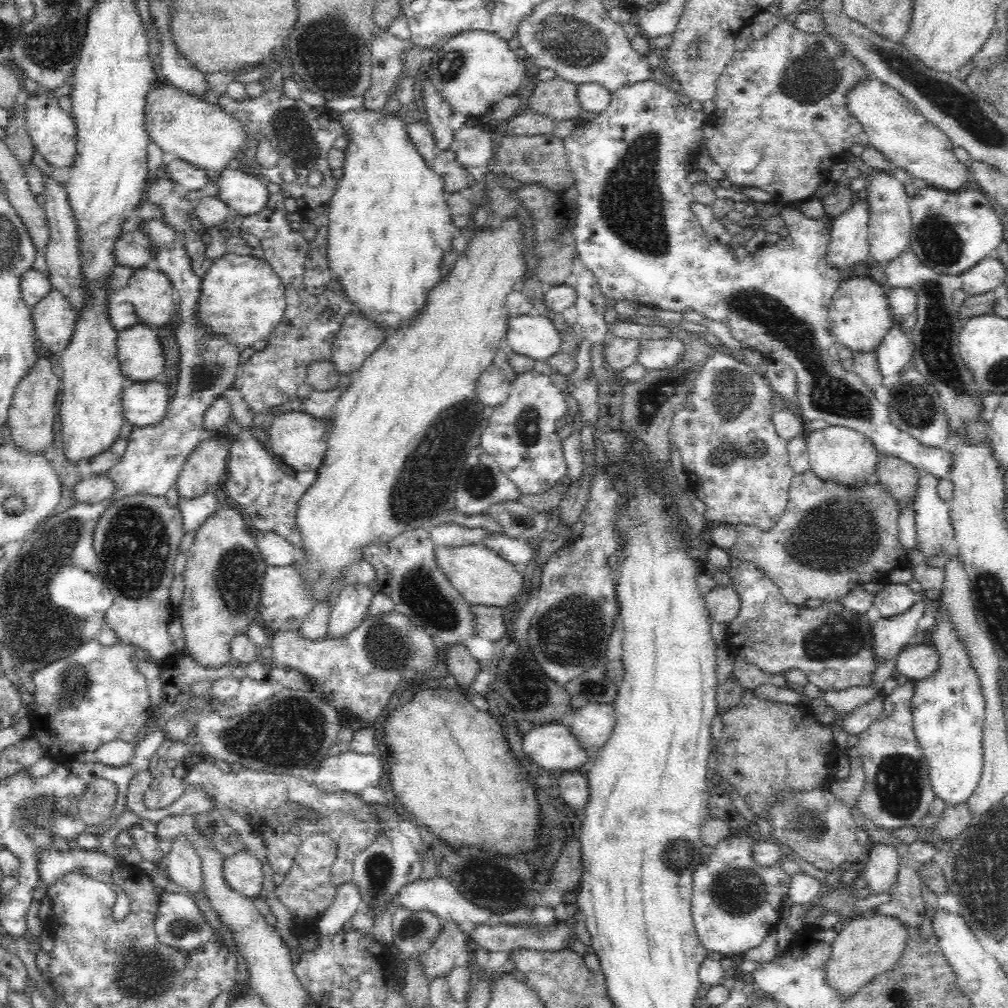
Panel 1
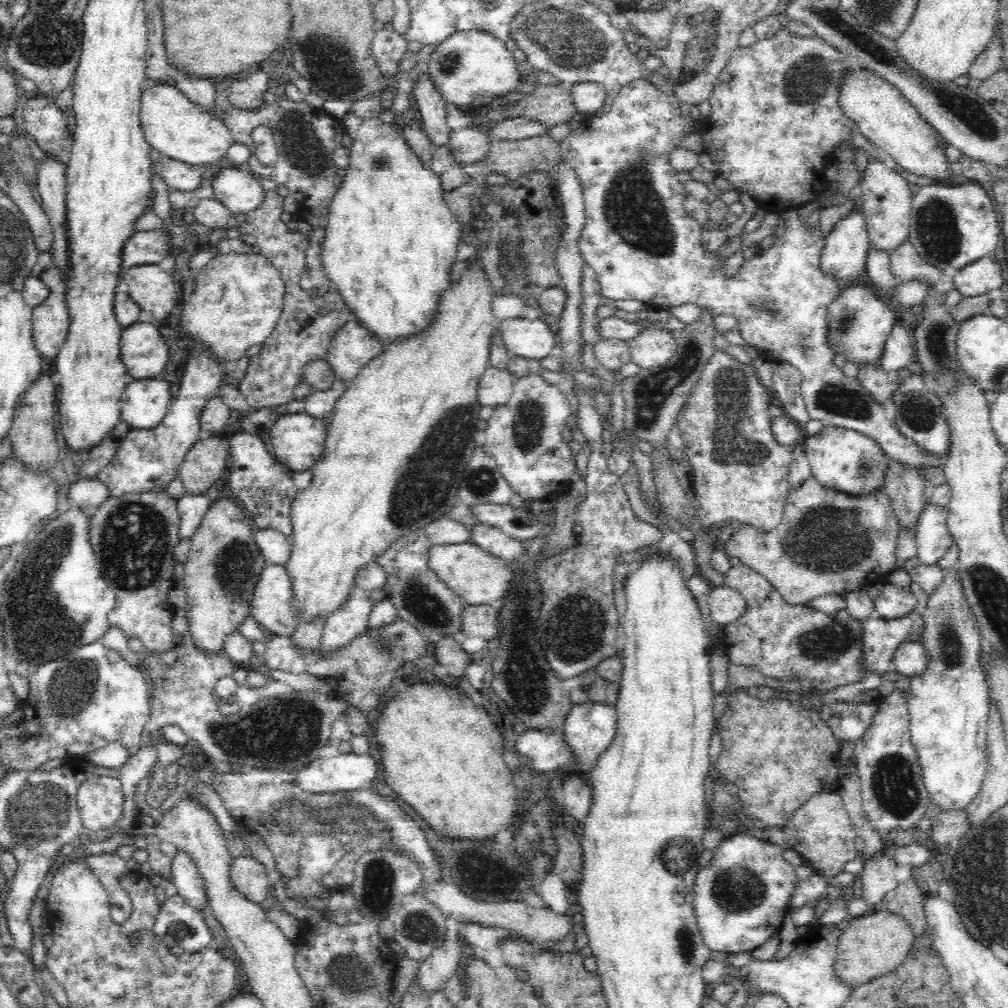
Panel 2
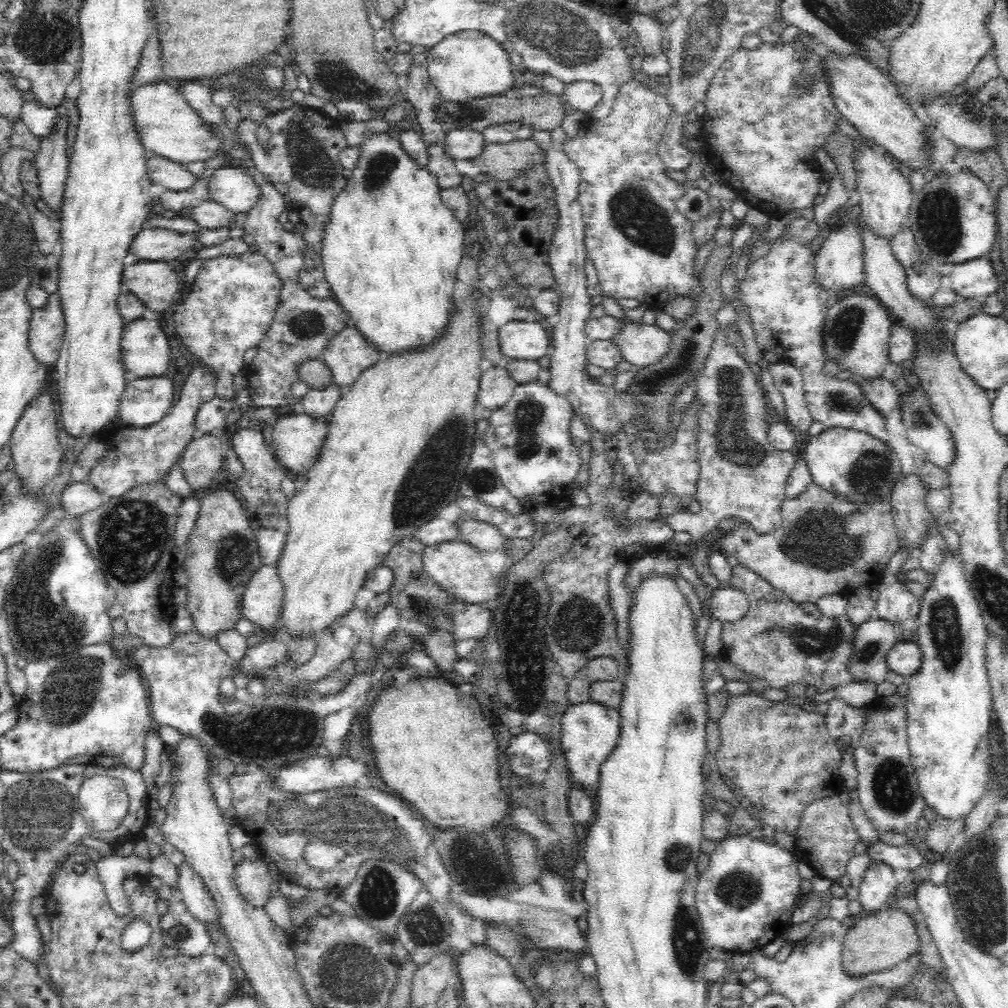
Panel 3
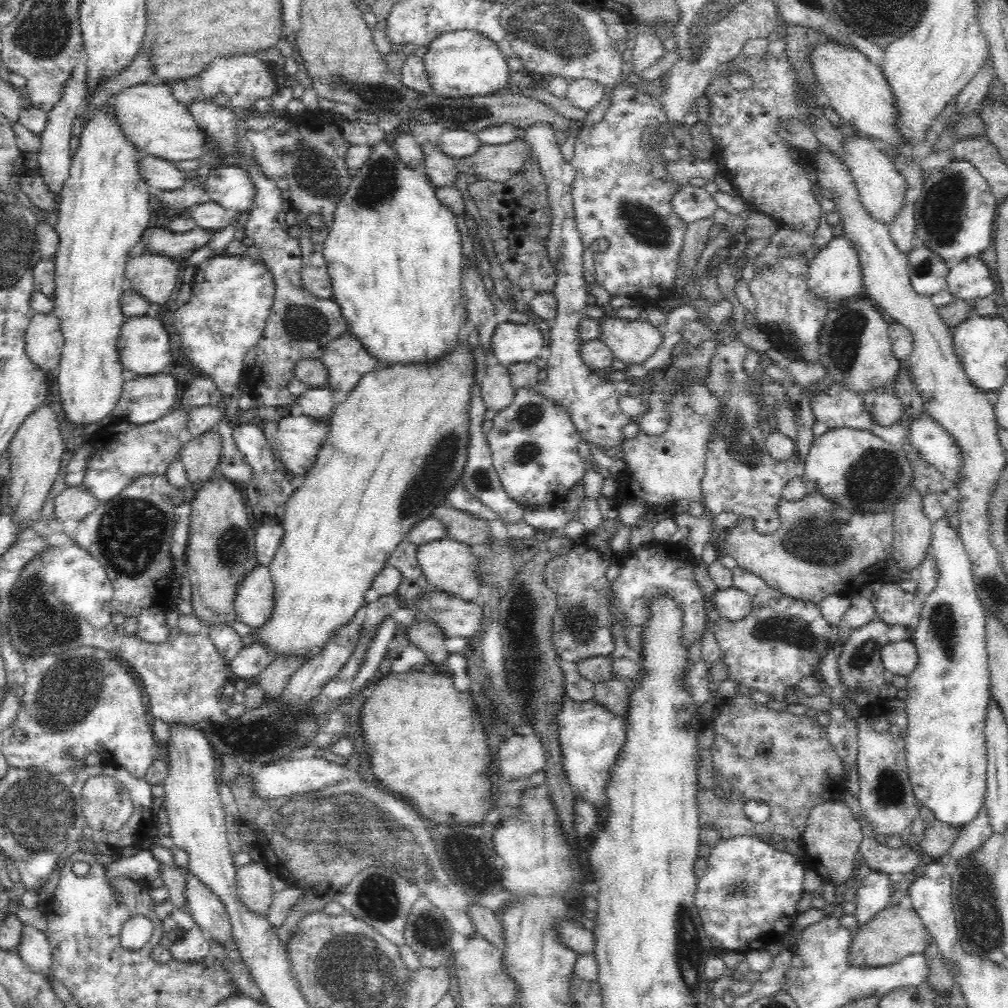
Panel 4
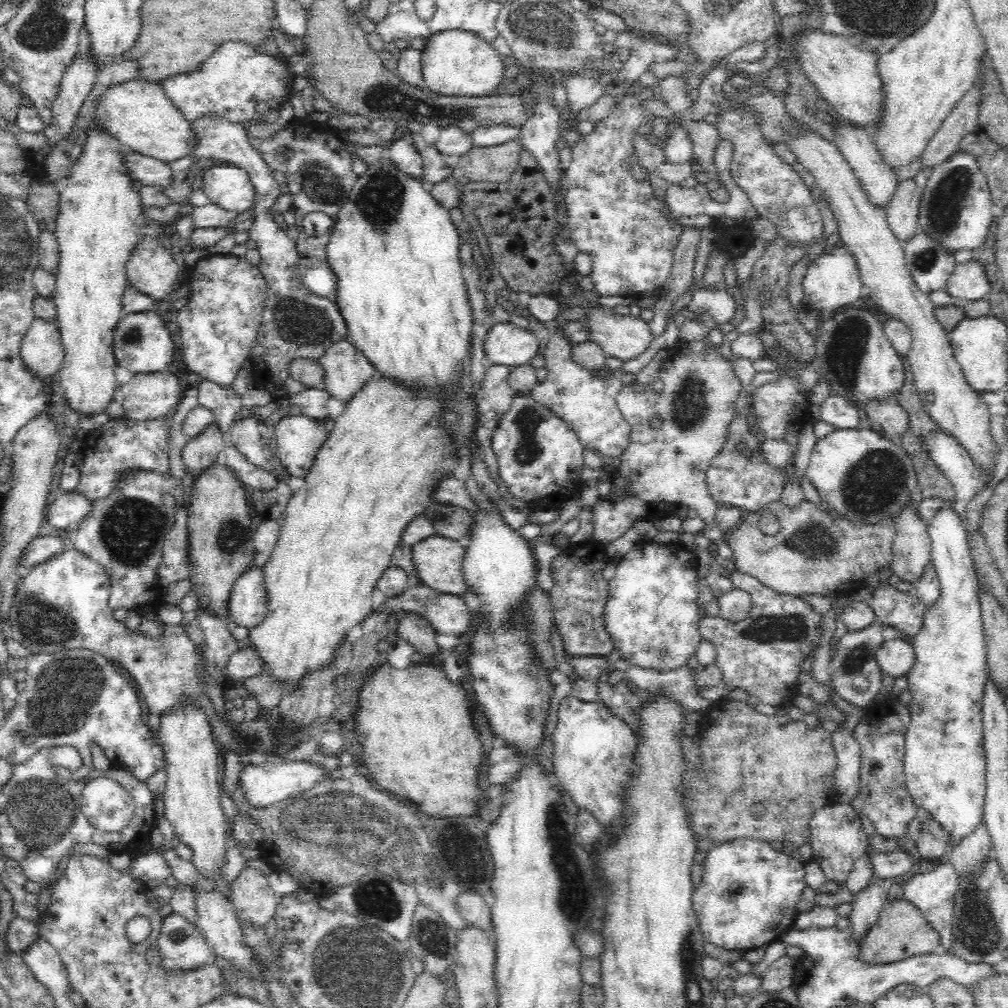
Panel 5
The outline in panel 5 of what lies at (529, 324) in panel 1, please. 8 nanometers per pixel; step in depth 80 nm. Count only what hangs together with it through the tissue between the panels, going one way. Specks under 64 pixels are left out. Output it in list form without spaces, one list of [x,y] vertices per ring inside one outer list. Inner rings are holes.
[[[494,323],[483,339],[483,351],[492,364],[513,369],[530,364],[538,352],[538,339],[512,323]]]

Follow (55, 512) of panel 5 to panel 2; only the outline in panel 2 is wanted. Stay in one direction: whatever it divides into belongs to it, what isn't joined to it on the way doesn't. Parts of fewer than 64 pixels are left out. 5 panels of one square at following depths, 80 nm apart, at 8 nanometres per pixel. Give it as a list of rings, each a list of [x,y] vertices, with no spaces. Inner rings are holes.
[[[78,479],[68,488],[70,509],[82,509],[88,513],[89,510],[98,510],[103,502],[110,497],[108,489],[104,483],[98,479]]]

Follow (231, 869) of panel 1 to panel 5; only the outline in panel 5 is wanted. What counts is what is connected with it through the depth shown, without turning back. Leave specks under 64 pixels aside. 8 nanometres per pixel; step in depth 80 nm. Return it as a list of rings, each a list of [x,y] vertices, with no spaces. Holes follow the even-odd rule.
[[[245,868],[243,874],[233,882],[230,896],[230,904],[234,909],[236,919],[240,924],[250,923],[252,927],[263,929],[274,917],[279,903],[279,897],[271,889],[268,879],[252,868]]]

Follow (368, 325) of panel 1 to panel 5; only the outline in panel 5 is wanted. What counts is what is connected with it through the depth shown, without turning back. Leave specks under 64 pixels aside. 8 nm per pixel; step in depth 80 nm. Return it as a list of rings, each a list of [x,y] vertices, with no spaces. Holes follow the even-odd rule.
[[[334,343],[317,360],[324,371],[324,390],[346,405],[376,374],[372,363],[352,343]]]

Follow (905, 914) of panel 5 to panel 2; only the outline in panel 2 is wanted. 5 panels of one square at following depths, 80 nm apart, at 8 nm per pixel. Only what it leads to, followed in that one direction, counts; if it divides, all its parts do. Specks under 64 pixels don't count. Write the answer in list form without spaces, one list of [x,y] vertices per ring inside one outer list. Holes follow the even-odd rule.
[[[872,911],[868,915],[855,918],[842,927],[837,946],[836,974],[842,982],[854,988],[867,984],[876,977],[896,970],[916,946],[915,939],[909,922],[894,912]]]

